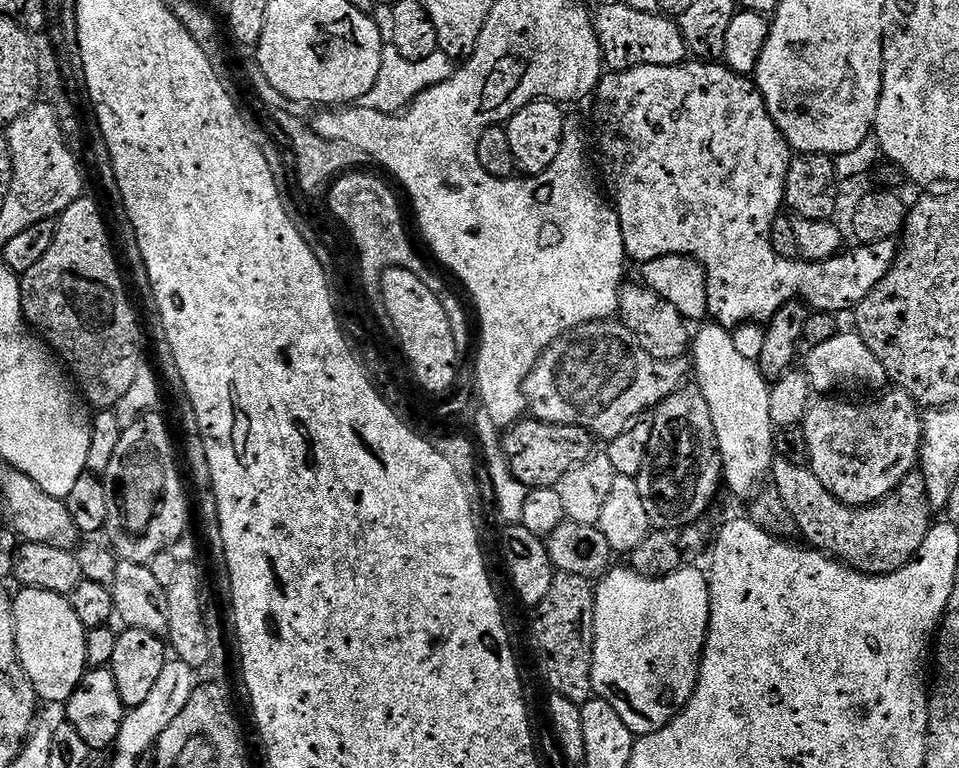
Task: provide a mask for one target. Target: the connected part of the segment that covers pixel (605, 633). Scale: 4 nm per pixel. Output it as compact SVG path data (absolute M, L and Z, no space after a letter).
M616 566L604 572L595 585L591 691L599 699L610 702L610 706L614 706L614 710L622 718L622 722L626 722L626 726L631 728L637 737L648 735L650 726L663 726L670 723L679 713L680 709L688 705L688 699L694 694L694 690L696 689L696 680L700 676L700 657L704 655L704 643L708 637L708 623L710 622L710 610L712 609L712 599L708 593L710 580L705 573L703 576L699 570L699 567L687 566L666 576L648 579L634 572L631 567L624 566L624 568L617 568Z

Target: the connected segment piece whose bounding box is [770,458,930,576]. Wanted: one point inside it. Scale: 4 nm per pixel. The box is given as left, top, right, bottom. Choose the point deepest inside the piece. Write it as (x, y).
(877, 545)

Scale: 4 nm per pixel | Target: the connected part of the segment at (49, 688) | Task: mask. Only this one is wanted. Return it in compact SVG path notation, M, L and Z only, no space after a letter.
M41 588L19 589L20 593L15 593L13 599L13 614L17 622L17 654L20 656L20 664L24 668L24 673L28 676L28 681L32 683L33 690L37 697L48 704L67 705L68 699L74 694L74 690L82 682L84 673L89 667L86 658L86 638L88 633L84 623L74 614L74 606L67 595Z

